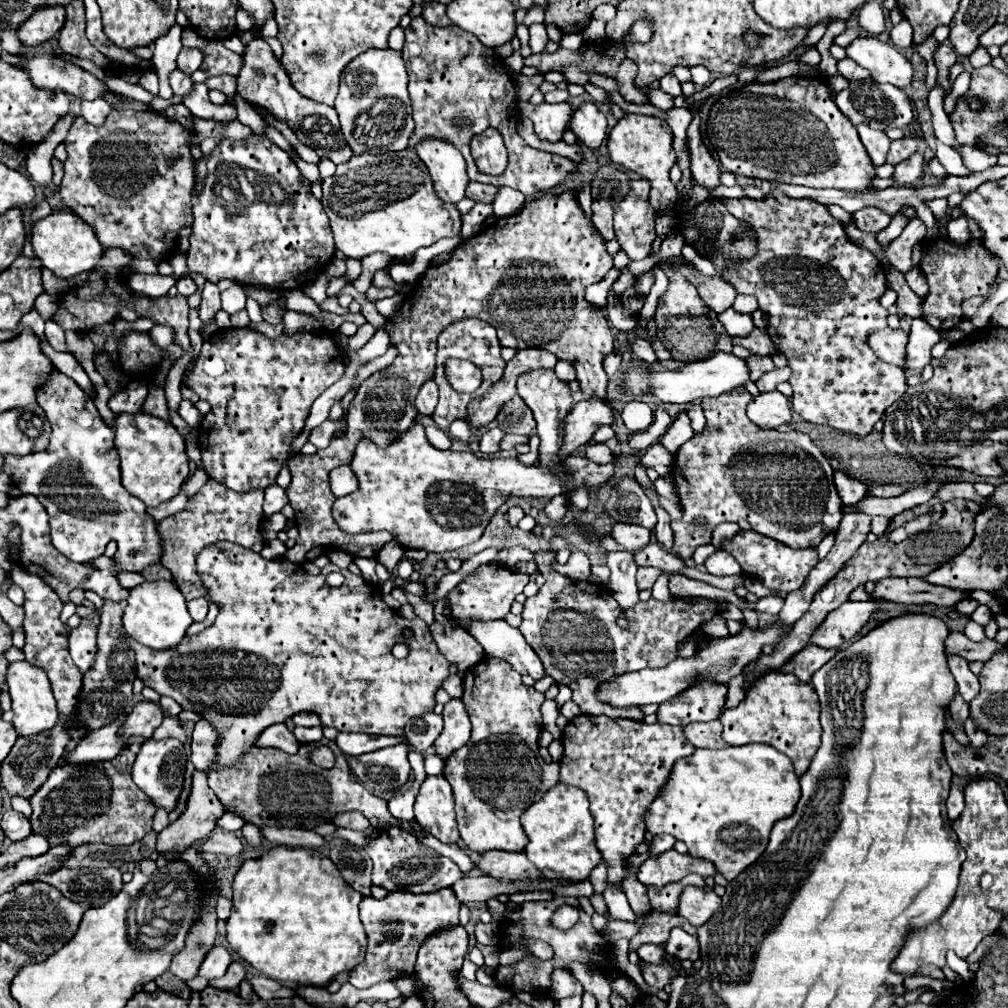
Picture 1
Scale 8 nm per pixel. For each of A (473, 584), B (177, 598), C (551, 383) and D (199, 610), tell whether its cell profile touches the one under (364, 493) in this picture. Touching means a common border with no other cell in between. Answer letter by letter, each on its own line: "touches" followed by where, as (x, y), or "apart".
A: apart
B: apart
C: touches (548, 470)
D: apart

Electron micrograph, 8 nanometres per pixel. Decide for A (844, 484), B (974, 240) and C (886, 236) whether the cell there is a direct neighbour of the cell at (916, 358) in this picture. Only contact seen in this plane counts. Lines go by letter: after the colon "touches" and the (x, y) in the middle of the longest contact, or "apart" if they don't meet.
A: apart
B: touches (930, 324)
C: apart

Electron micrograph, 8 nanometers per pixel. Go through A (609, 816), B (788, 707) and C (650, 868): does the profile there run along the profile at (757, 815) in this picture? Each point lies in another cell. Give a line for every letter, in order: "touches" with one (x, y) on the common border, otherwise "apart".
A: touches (662, 787)
B: touches (772, 747)
C: touches (703, 859)

